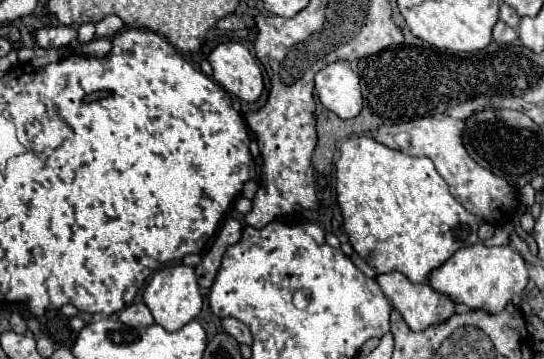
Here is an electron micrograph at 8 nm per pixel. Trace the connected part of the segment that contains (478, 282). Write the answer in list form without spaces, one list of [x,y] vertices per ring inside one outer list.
[[[474,244],[468,248],[460,248],[450,260],[446,260],[446,264],[442,264],[442,268],[436,268],[430,274],[430,284],[434,284],[434,288],[438,288],[438,292],[446,292],[446,296],[454,296],[454,300],[458,300],[458,304],[466,304],[472,310],[486,310],[486,312],[500,312],[514,294],[522,294],[522,290],[528,284],[528,268],[526,268],[526,260],[514,252],[510,246],[484,246],[484,244]]]

